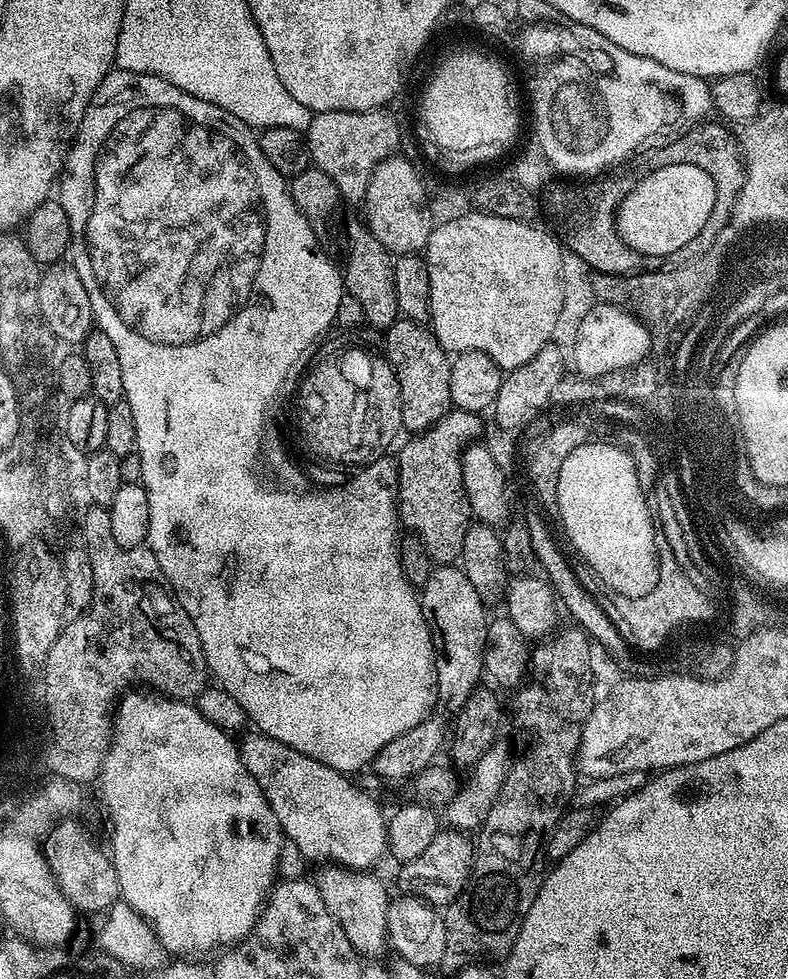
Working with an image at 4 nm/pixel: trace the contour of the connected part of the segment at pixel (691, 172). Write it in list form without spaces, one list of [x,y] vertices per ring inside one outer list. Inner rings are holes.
[[[663,166],[629,189],[616,214],[619,236],[641,257],[672,256],[703,233],[715,198],[714,178],[698,166]]]

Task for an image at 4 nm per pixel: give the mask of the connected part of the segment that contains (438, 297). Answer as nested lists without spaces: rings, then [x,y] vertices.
[[[475,210],[467,216],[457,218],[445,225],[433,227],[426,249],[426,259],[430,270],[430,327],[432,333],[436,335],[436,341],[444,347],[445,352],[455,354],[478,350],[482,354],[494,358],[494,362],[500,369],[511,370],[530,362],[530,358],[534,358],[534,354],[538,354],[538,350],[546,347],[546,340],[551,338],[561,321],[559,315],[563,308],[562,266],[565,249],[555,235],[552,237],[550,233],[543,232],[542,229],[536,227],[535,223],[523,224],[517,220],[488,216],[485,212]]]

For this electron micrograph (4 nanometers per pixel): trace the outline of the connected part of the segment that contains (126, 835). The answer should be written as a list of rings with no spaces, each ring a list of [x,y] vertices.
[[[132,691],[121,695],[118,700],[119,705],[115,707],[112,741],[108,743],[108,752],[105,754],[105,761],[102,762],[103,769],[98,781],[98,790],[100,788],[104,808],[108,811],[108,820],[112,823],[112,848],[110,847],[112,865],[118,874],[121,897],[127,904],[134,906],[134,910],[138,910],[141,918],[151,924],[165,950],[173,957],[184,956],[176,958],[204,958],[200,956],[214,951],[215,948],[224,950],[229,946],[239,945],[250,935],[277,883],[276,867],[280,864],[280,851],[283,850],[284,844],[286,848],[286,837],[278,822],[278,814],[270,810],[266,794],[262,794],[258,782],[254,782],[250,770],[246,770],[246,766],[240,760],[237,741],[228,732],[207,721],[195,703],[171,698],[165,694],[147,696],[144,692]]]

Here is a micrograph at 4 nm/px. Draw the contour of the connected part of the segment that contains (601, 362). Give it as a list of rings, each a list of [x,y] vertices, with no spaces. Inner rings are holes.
[[[601,304],[593,306],[593,309],[581,318],[578,324],[580,341],[574,351],[574,368],[584,371],[589,376],[601,378],[611,372],[620,372],[623,368],[632,368],[649,359],[648,352],[654,344],[654,337],[648,332],[648,327],[632,315],[627,308],[619,304]]]

